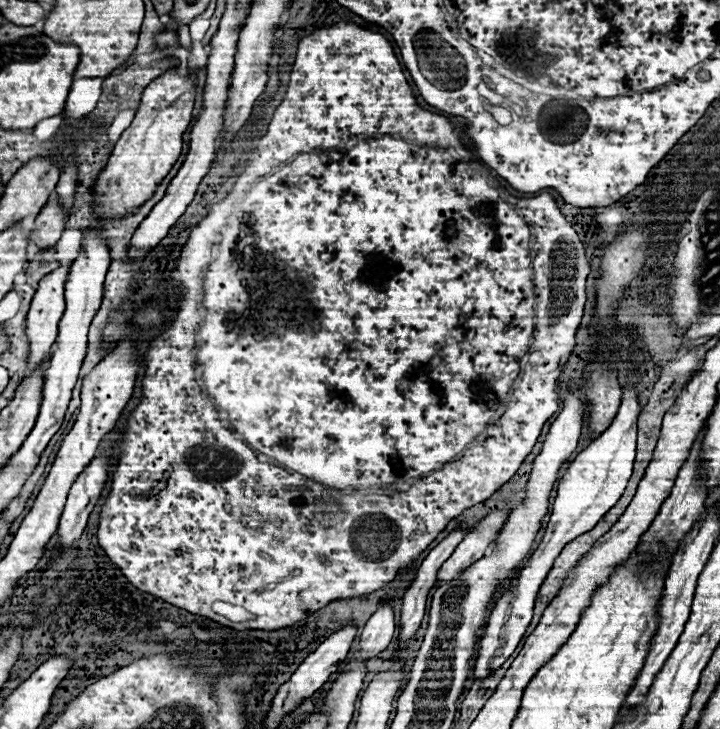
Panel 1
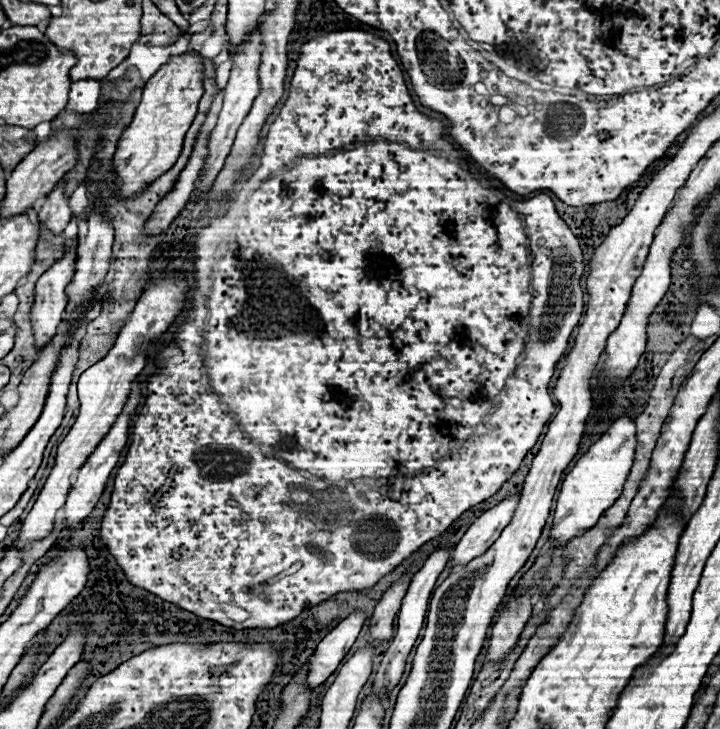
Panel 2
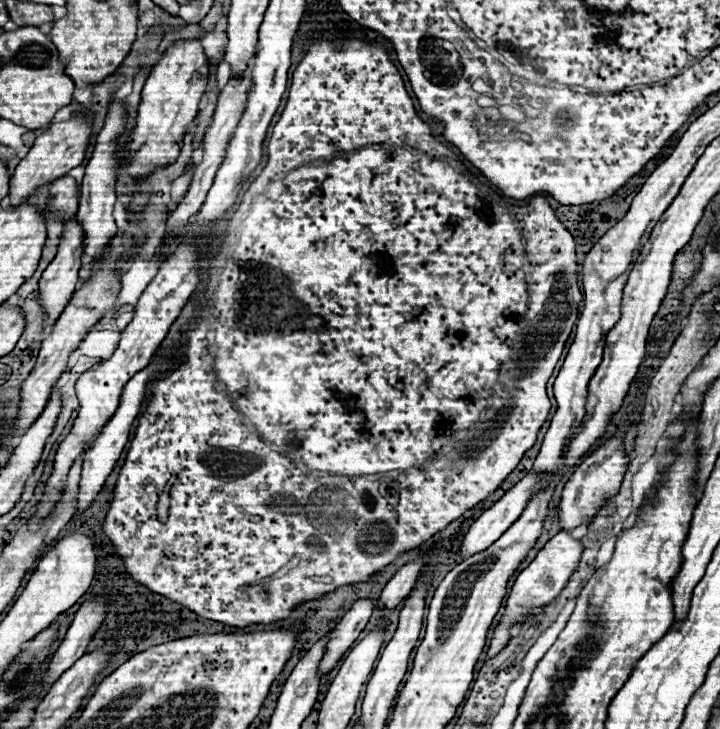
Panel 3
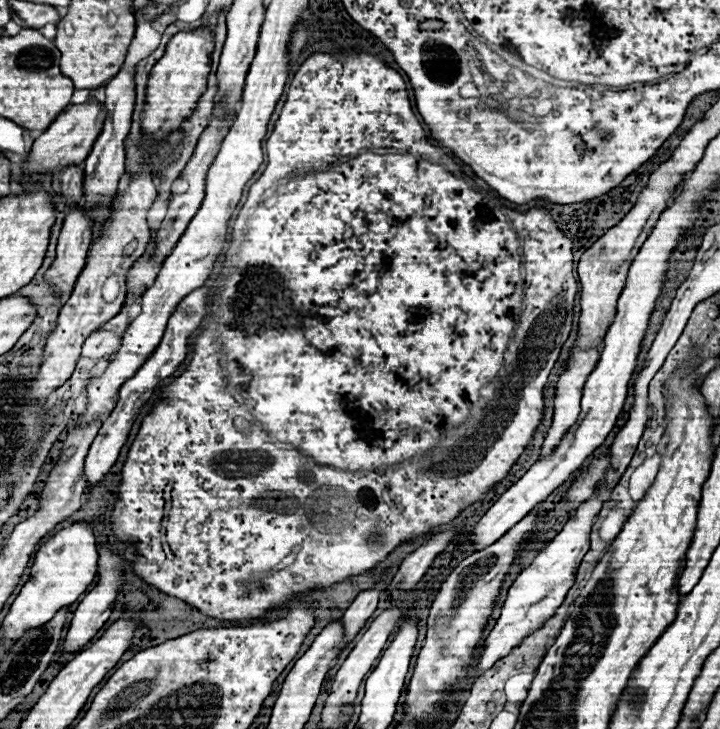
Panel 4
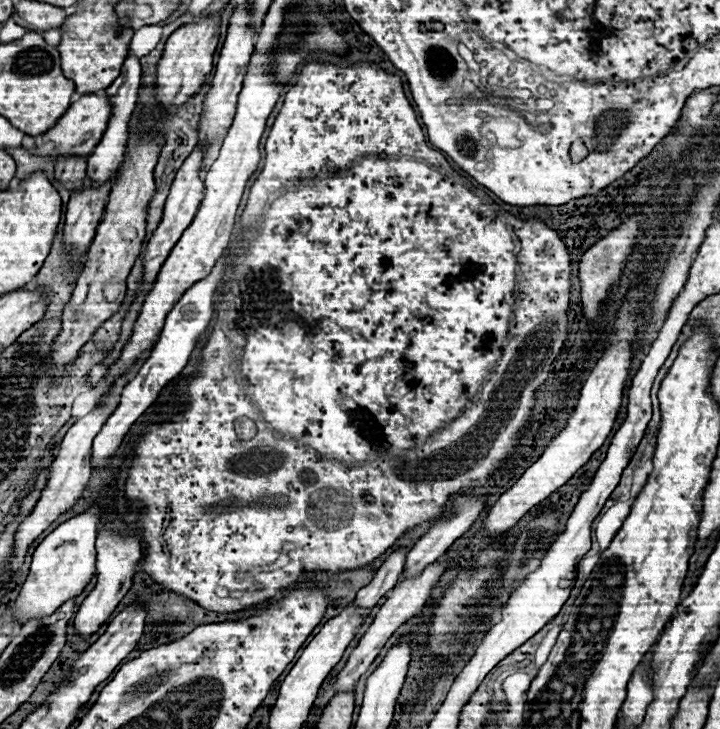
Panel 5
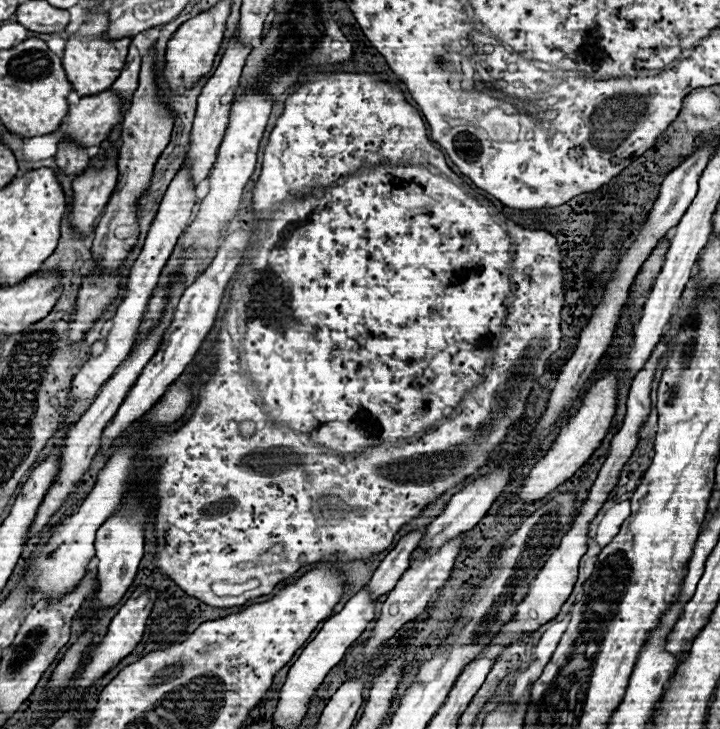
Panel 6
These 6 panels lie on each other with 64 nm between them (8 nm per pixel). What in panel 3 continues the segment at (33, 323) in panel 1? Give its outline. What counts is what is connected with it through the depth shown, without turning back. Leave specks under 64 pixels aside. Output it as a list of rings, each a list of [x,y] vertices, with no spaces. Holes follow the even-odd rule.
[[[70,218],[64,222],[64,232],[62,232],[62,238],[58,244],[58,254],[40,278],[40,294],[42,294],[42,306],[46,310],[46,324],[48,326],[52,326],[56,322],[56,318],[60,316],[60,312],[64,310],[68,300],[72,298],[72,292],[76,290],[78,270],[82,268],[82,256],[84,256],[84,238],[86,238],[86,234],[76,218]]]

